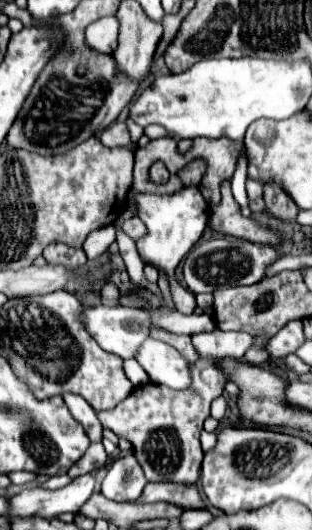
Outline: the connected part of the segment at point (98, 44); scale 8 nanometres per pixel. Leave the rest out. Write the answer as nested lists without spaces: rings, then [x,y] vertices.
[[[115,16],[103,18],[93,22],[87,30],[85,30],[85,40],[91,48],[99,50],[99,52],[115,52],[117,46],[117,32],[119,32],[119,24]]]

